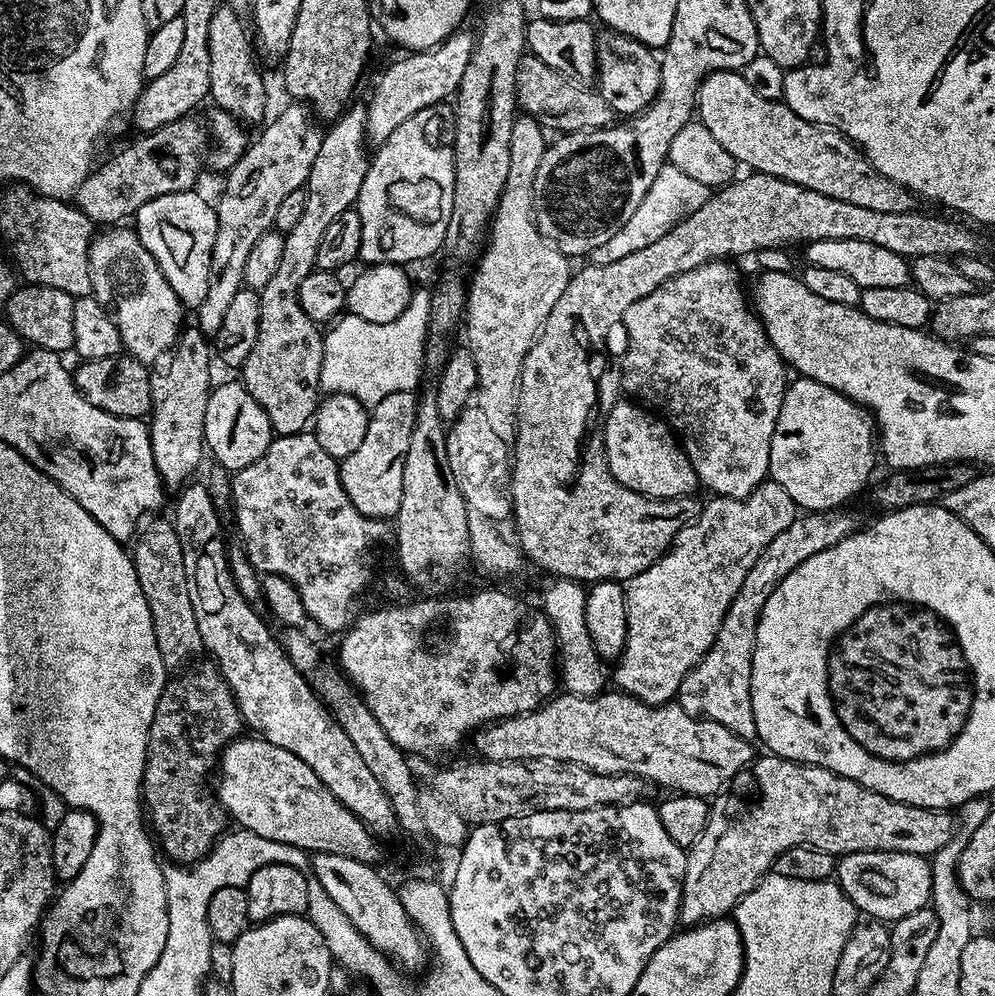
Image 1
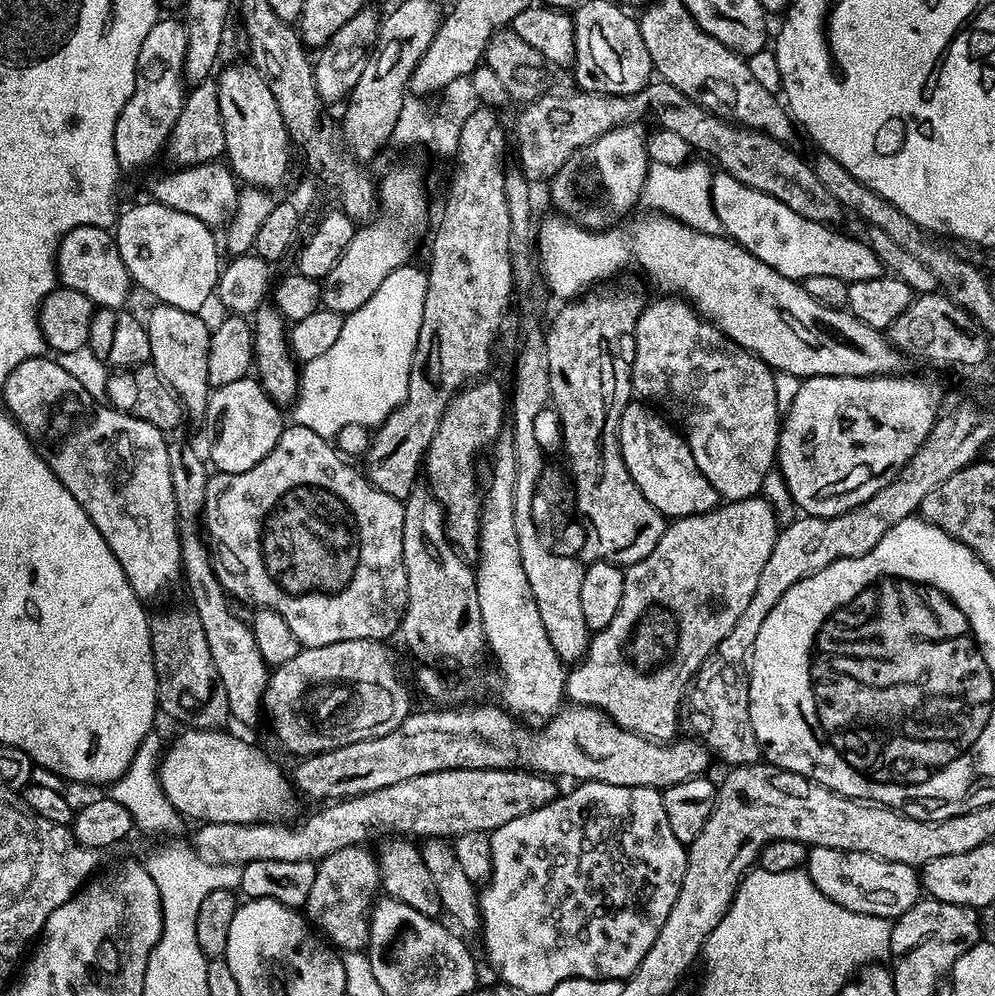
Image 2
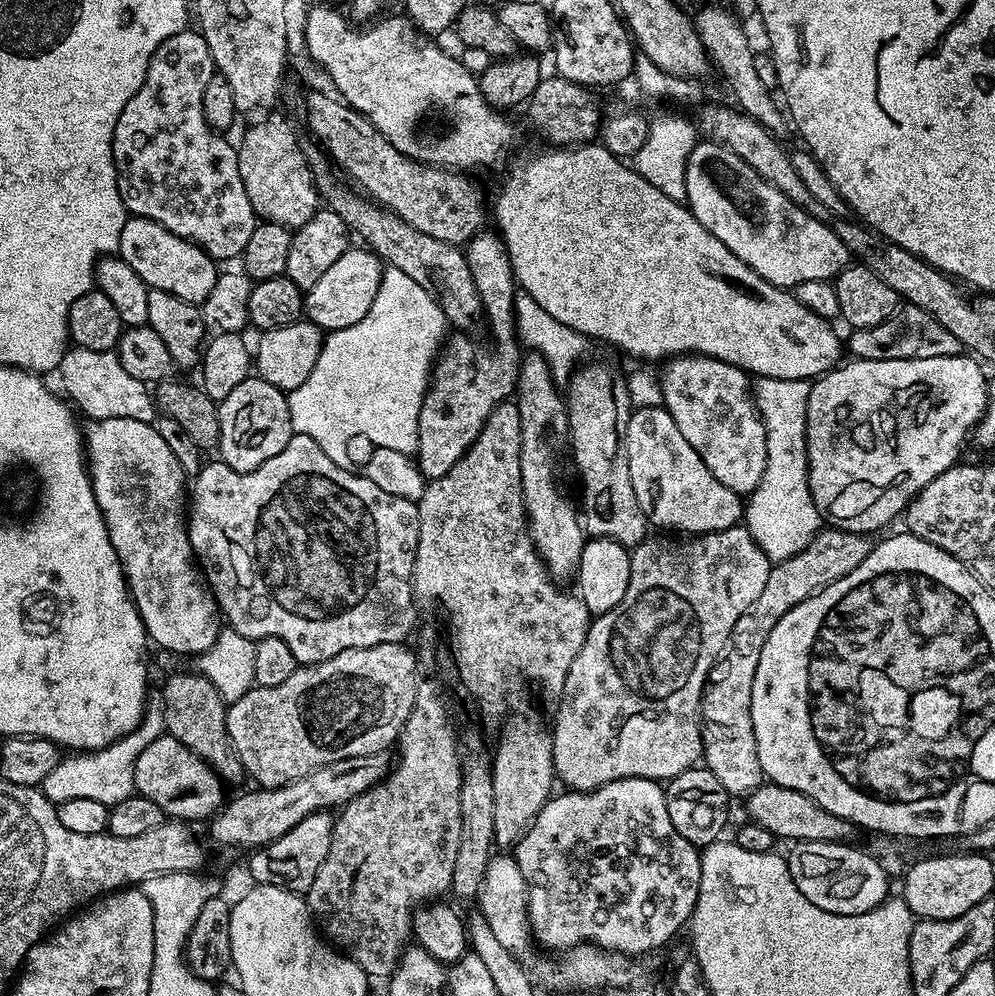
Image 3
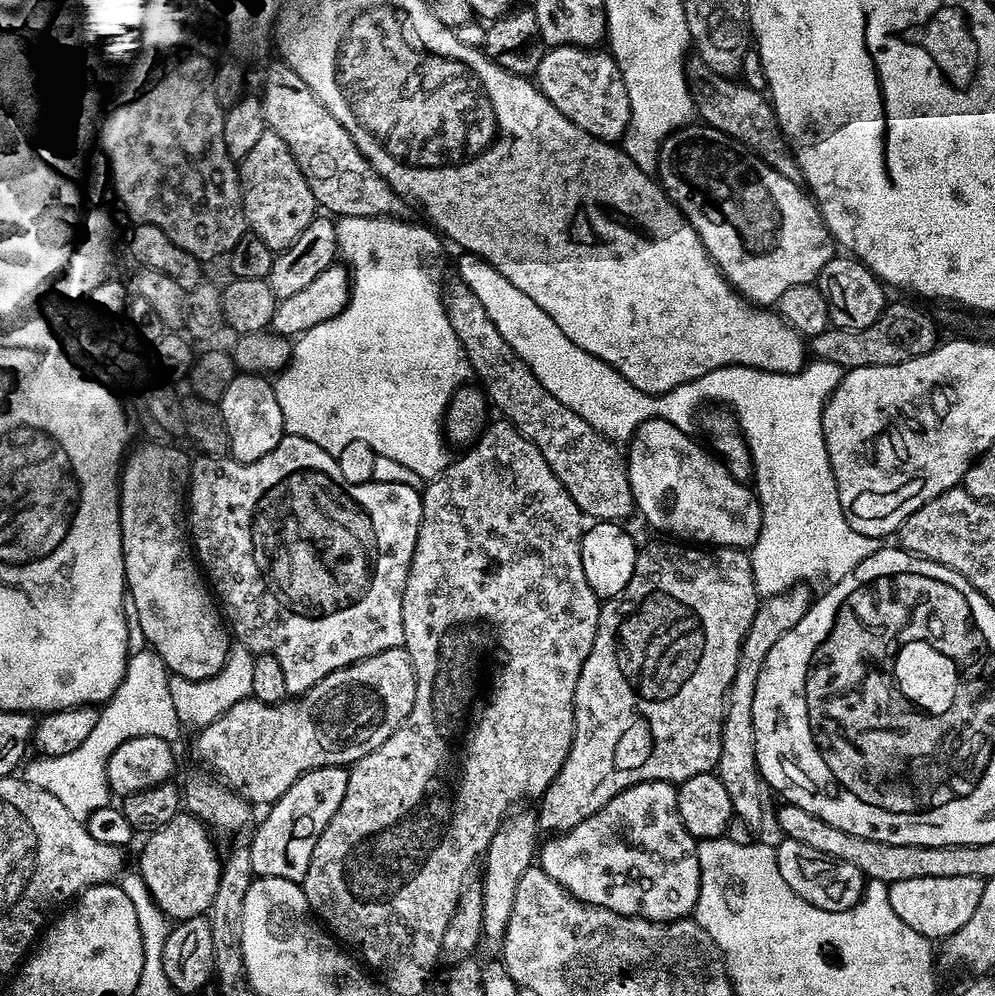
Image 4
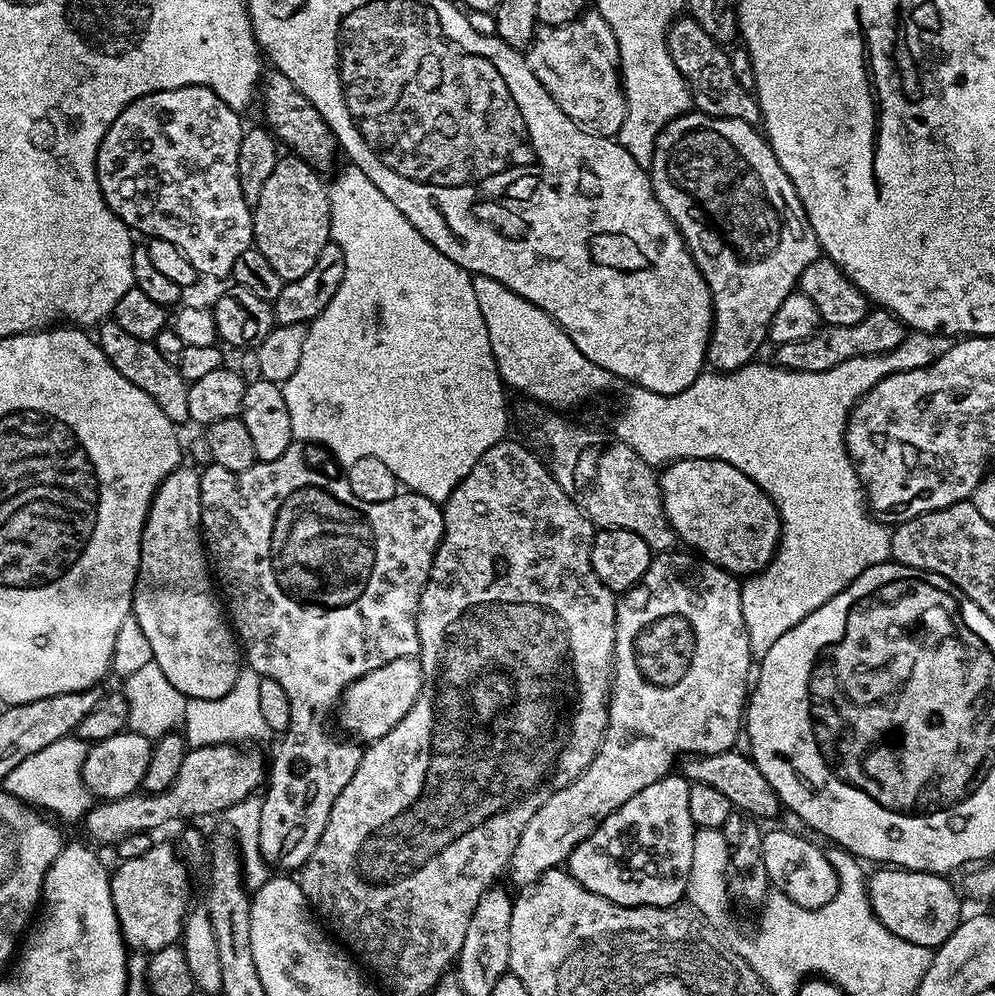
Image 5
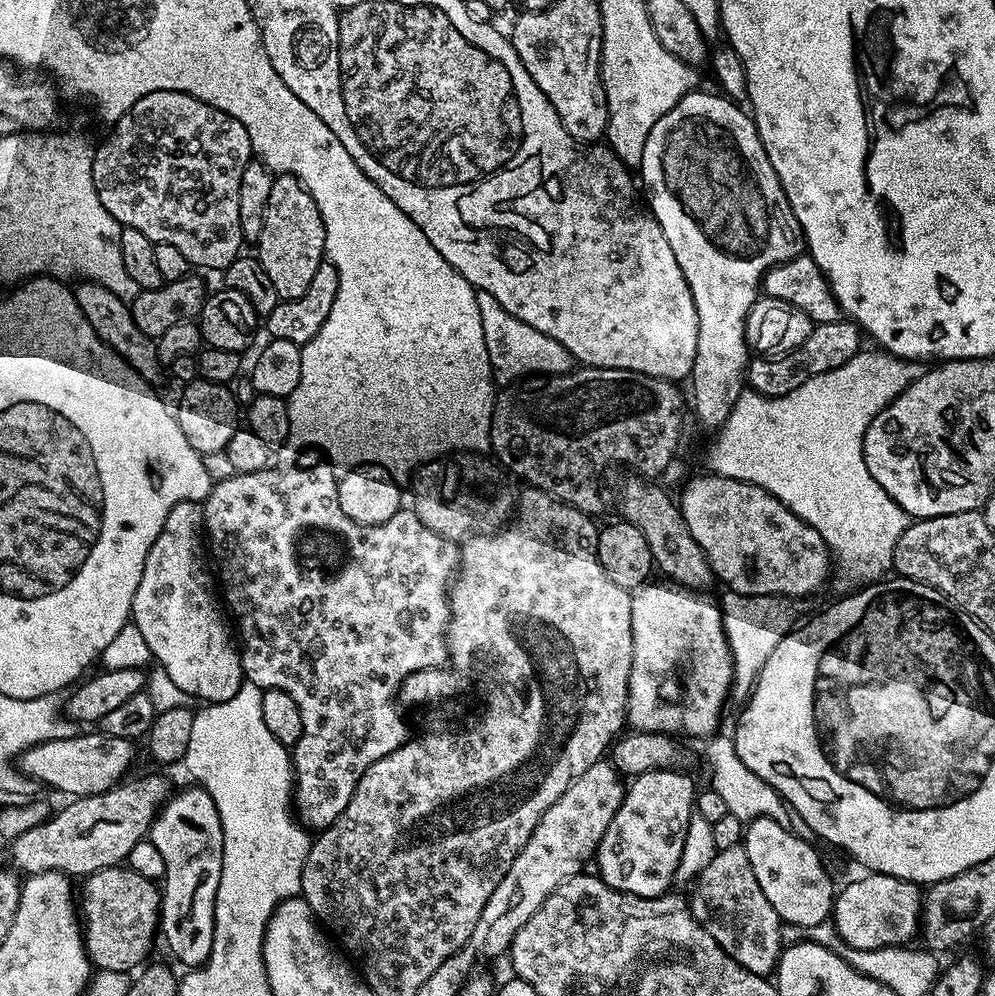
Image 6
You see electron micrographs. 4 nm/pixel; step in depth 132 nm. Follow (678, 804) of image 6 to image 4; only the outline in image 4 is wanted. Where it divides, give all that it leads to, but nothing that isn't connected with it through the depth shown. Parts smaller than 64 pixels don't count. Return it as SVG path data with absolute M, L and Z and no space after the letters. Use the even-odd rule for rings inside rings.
M647 780L624 788L622 794L610 798L602 810L590 814L568 832L553 835L539 845L538 867L558 886L567 890L575 900L614 910L623 916L640 916L644 920L682 920L696 911L700 893L702 856L697 841L688 833L678 814L675 783Z

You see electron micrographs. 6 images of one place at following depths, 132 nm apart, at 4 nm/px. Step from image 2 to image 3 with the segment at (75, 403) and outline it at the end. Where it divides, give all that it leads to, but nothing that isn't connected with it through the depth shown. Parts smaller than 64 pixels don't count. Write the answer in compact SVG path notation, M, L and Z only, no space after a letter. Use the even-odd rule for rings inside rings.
M116 417L92 420L88 425L89 428L83 429L82 439L94 498L106 522L110 542L120 559L128 591L144 623L147 639L151 643L153 640L157 649L177 657L196 658L214 644L222 627L222 617L198 561L192 555L186 519L186 477L182 466L151 423Z

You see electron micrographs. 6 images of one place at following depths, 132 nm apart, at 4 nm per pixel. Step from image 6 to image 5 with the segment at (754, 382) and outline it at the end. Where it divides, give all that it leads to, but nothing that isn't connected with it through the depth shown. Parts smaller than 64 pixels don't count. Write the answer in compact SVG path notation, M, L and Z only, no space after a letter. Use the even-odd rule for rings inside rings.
M873 307L862 318L862 322L854 322L854 326L834 326L824 324L810 338L802 338L802 342L786 342L775 349L775 363L782 368L788 368L791 372L821 372L822 370L834 370L838 362L846 362L850 358L862 358L863 356L877 356L893 352L904 341L906 329L893 312L885 308Z

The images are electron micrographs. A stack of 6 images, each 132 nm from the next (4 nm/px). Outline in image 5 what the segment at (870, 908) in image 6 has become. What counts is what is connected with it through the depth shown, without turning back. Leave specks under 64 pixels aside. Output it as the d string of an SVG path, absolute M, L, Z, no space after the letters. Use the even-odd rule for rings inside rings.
M880 866L875 869L876 873L868 876L868 901L872 907L872 912L898 938L906 938L906 942L914 942L914 946L926 946L930 949L937 949L954 934L954 930L959 926L962 913L960 913L961 893L951 884L949 877L935 872L910 872L907 870L897 870L891 866Z

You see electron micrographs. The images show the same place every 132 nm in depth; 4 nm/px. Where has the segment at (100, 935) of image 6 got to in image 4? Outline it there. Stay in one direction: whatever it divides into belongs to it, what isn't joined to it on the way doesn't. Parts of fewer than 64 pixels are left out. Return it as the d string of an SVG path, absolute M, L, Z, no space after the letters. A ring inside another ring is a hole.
M181 810L145 840L148 841L140 852L138 875L146 882L156 905L172 922L205 915L214 902L214 894L218 894L222 871L222 856L216 853L217 841L208 825Z

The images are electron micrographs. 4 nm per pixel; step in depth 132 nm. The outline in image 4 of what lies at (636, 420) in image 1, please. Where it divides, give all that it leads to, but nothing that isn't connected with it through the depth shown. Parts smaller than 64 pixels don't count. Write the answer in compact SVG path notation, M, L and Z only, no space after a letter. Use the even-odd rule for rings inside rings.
M648 420L641 424L636 430L636 435L632 437L626 448L626 459L628 462L628 477L630 478L630 490L634 499L634 508L637 513L642 512L648 524L652 528L657 528L660 532L669 532L669 537L675 538L680 542L691 542L696 546L719 546L721 548L743 548L751 549L756 543L758 534L762 530L762 510L760 509L760 499L756 497L755 491L747 483L738 481L732 477L725 466L724 461L717 458L703 443L695 444L693 437L687 432L678 430L678 426L674 426L665 420Z

